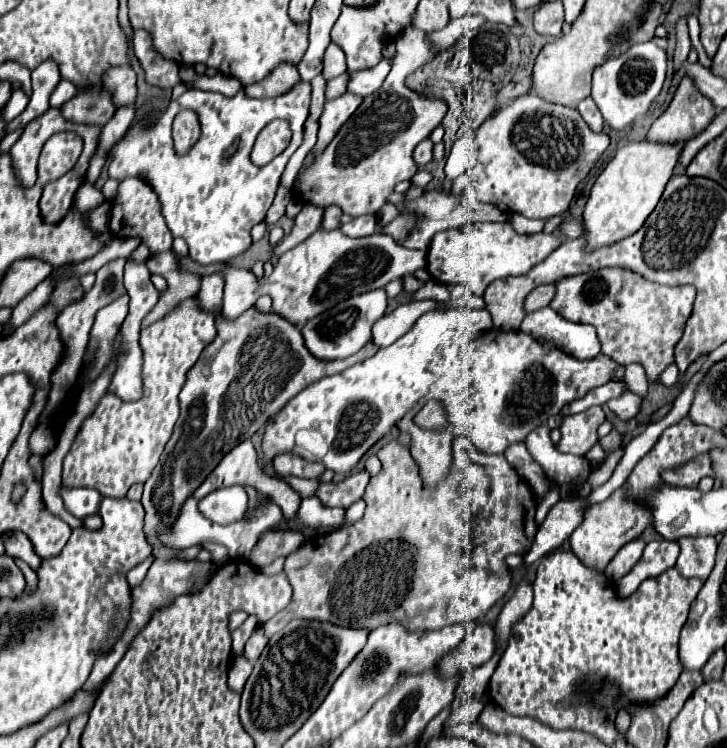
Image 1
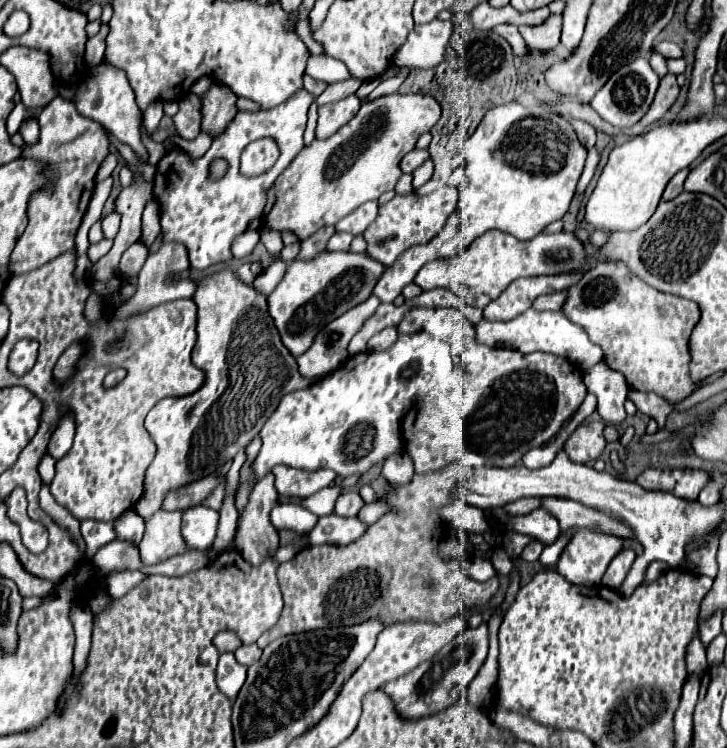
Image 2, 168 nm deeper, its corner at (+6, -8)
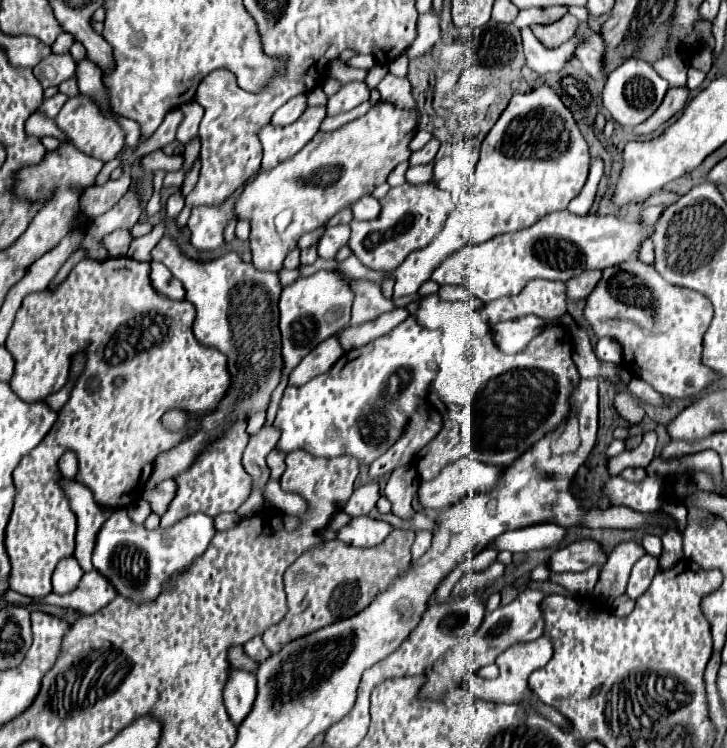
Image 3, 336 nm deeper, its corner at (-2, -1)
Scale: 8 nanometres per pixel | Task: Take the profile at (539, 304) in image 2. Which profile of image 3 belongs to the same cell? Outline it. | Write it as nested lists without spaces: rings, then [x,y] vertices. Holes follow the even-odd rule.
[[[594,269],[594,271],[584,271],[578,277],[572,277],[566,283],[566,297],[572,299],[572,301],[586,299],[594,291],[594,287],[598,285],[600,275],[602,275],[602,271],[600,269]]]

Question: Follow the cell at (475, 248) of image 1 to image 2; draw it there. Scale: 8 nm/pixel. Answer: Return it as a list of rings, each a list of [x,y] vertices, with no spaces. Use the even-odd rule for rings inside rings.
[[[488,230],[456,256],[426,262],[416,274],[414,284],[418,284],[422,290],[450,288],[462,300],[466,300],[468,306],[484,308],[516,278],[562,274],[568,270],[578,270],[580,266],[584,266],[584,248],[574,234],[538,234],[524,242],[502,230]]]

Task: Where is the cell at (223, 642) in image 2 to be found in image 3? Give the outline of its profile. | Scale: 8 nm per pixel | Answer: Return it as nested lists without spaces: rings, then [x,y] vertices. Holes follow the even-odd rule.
[[[232,647],[230,651],[230,663],[234,669],[244,669],[244,671],[250,671],[250,673],[256,673],[258,669],[258,663],[254,659],[250,659],[242,647]]]

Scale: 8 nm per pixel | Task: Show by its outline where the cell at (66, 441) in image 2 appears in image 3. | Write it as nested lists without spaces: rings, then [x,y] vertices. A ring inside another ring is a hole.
[[[66,451],[60,459],[60,471],[68,481],[76,481],[76,473],[78,473],[78,465],[76,465],[76,457],[72,451]]]

